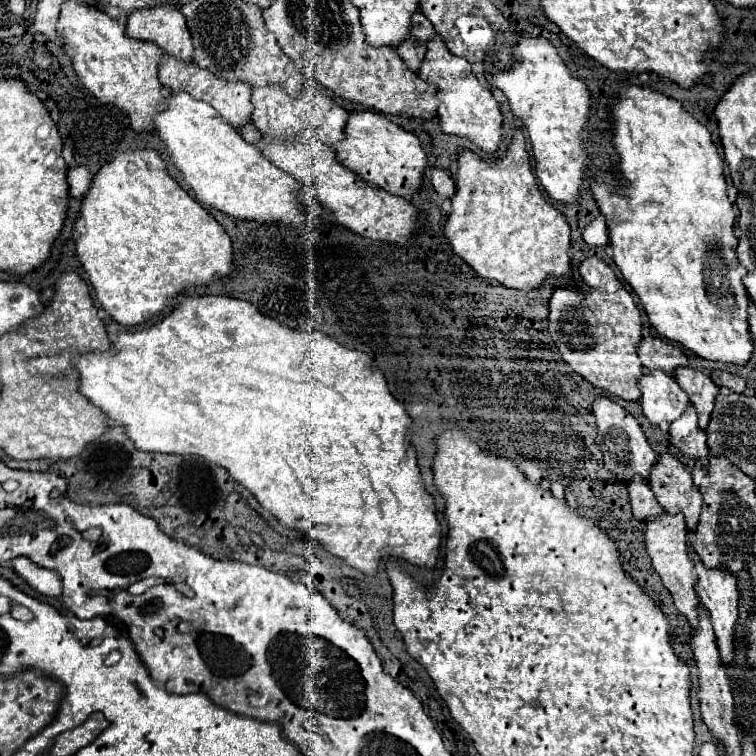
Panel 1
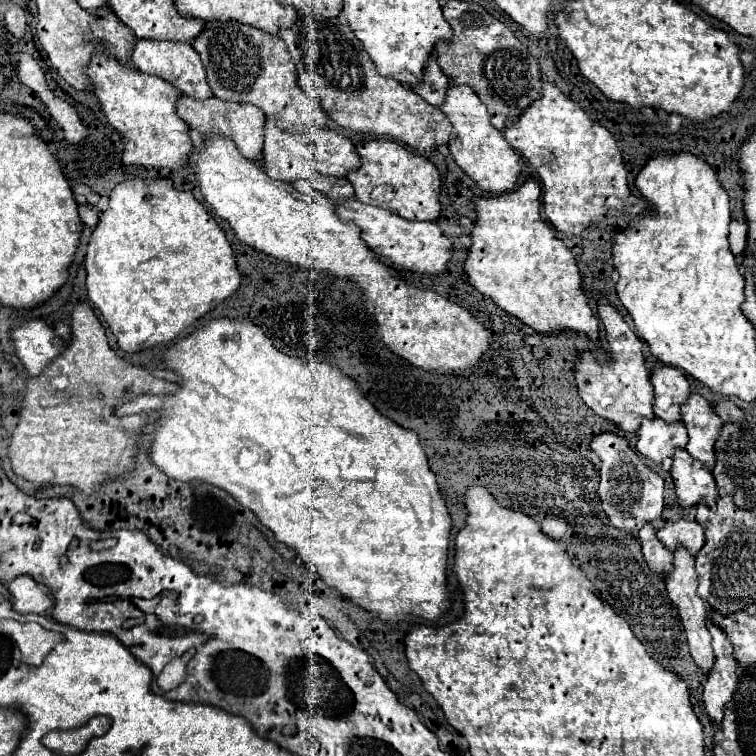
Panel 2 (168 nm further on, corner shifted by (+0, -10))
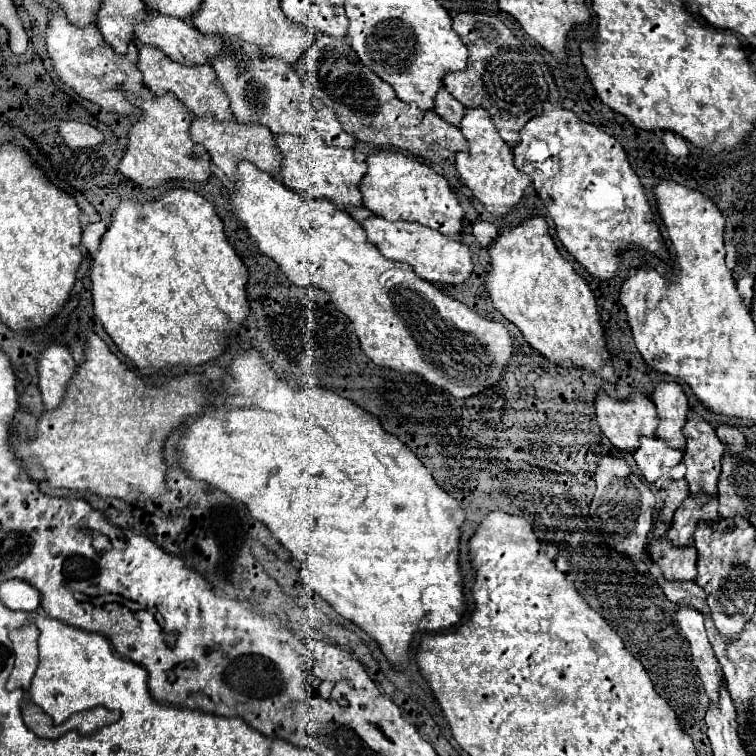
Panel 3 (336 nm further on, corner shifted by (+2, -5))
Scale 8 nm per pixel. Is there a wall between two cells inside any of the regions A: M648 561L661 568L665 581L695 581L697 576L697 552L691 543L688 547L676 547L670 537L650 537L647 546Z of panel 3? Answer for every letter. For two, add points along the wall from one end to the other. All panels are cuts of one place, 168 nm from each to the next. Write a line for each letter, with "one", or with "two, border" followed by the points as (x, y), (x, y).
A: one

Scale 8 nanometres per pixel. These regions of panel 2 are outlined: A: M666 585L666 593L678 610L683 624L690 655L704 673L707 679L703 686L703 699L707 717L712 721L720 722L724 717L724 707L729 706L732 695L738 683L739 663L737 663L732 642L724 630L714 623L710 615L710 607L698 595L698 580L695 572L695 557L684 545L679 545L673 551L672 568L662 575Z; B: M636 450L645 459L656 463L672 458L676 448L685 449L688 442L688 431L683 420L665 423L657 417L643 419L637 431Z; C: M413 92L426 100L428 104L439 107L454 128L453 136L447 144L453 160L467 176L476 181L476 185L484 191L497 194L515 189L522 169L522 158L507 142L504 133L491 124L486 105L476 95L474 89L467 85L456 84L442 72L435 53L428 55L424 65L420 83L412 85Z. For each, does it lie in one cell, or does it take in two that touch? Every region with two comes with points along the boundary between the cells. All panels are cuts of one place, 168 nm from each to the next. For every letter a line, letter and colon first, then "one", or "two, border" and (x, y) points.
A: two, border (709, 614), (706, 616), (704, 623), (710, 634), (713, 662), (710, 669), (706, 672)
B: one
C: two, border (448, 78), (443, 102), (438, 106)

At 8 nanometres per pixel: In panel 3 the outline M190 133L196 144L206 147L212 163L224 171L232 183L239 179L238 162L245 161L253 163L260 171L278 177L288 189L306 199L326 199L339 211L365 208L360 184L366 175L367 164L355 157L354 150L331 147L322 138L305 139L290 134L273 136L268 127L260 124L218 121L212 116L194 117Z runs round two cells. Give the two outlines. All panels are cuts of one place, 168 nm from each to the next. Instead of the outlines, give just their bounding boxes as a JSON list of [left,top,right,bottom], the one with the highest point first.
[[190,116,282,183],[275,134,367,211]]

